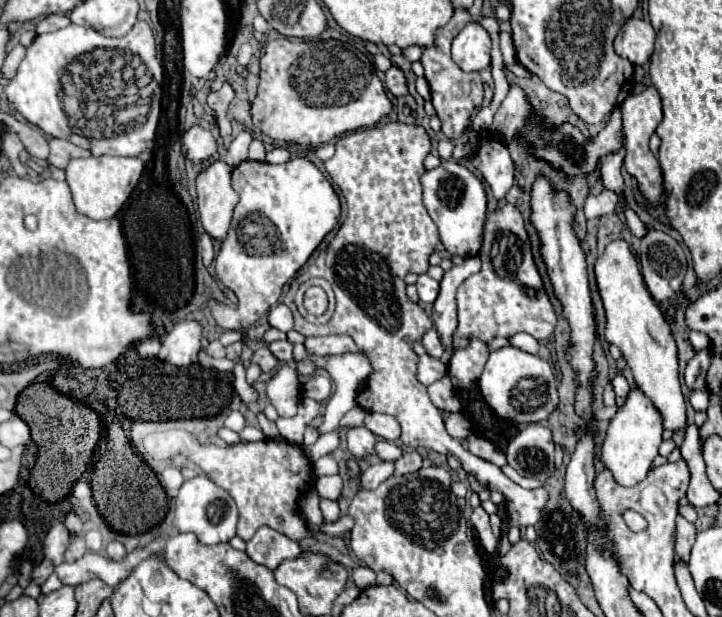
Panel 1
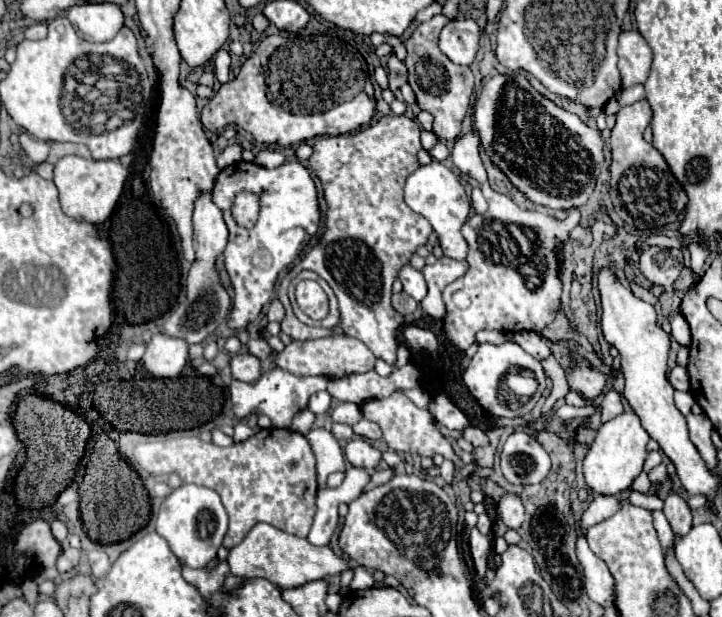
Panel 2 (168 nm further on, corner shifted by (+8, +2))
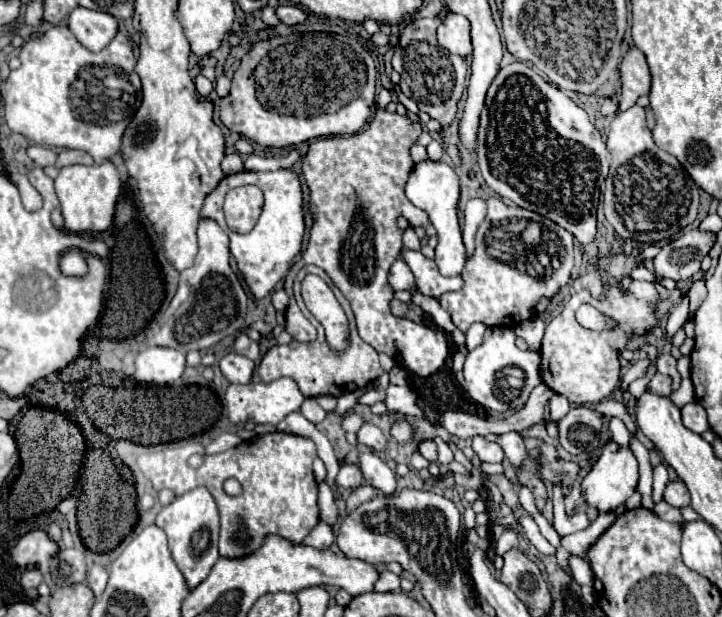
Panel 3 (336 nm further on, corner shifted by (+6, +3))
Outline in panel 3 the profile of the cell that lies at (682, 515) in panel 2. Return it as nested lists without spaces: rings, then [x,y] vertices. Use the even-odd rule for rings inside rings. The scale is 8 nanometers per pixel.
[[[680,479],[670,481],[666,485],[666,491],[664,491],[664,501],[674,505],[674,507],[678,507],[678,509],[690,505],[690,493],[688,493],[684,481],[680,481]]]

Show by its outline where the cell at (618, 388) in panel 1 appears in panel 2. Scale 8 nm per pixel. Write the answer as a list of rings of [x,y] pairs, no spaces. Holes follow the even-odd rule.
[[[610,388],[610,390],[604,394],[604,400],[602,400],[600,408],[602,408],[602,422],[612,420],[614,416],[618,416],[618,414],[624,410],[624,406],[622,406],[622,396],[620,396],[614,388]]]

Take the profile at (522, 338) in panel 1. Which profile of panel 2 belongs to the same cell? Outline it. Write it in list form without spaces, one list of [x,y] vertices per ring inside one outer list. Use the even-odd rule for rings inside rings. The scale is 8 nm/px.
[[[482,330],[476,334],[476,340],[480,344],[490,342],[490,344],[504,344],[508,340],[514,340],[514,336],[510,332],[498,332],[498,330]]]

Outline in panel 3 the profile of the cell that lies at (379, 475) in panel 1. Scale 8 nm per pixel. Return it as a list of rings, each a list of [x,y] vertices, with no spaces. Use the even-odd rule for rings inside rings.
[[[318,523],[302,541],[302,545],[308,545],[308,547],[314,547],[314,549],[328,549],[330,545],[334,543],[334,533],[332,533],[332,527],[328,527],[326,523]]]

